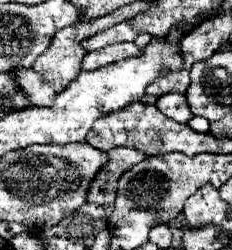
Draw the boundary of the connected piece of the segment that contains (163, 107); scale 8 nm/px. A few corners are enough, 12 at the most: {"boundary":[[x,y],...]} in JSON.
{"boundary":[[176,92],[158,98],[156,106],[174,122],[186,124],[192,112]]}

